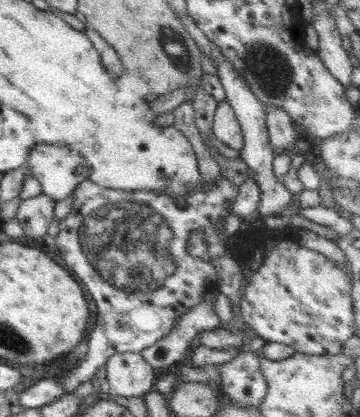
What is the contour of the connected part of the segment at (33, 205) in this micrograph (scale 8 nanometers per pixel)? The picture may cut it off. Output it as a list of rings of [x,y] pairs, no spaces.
[[[37,195],[22,200],[16,211],[16,218],[23,228],[24,234],[33,239],[42,239],[53,223],[53,208],[56,201],[47,195]]]

